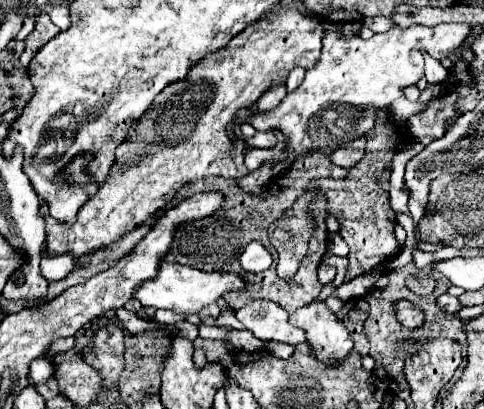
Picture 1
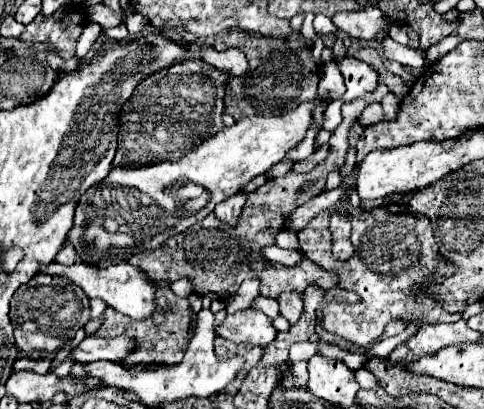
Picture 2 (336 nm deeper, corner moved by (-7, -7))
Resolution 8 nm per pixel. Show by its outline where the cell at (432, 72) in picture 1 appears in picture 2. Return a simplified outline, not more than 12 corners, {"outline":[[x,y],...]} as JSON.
{"outline":[[382,39],[384,57],[406,67],[424,67],[422,51]]}

